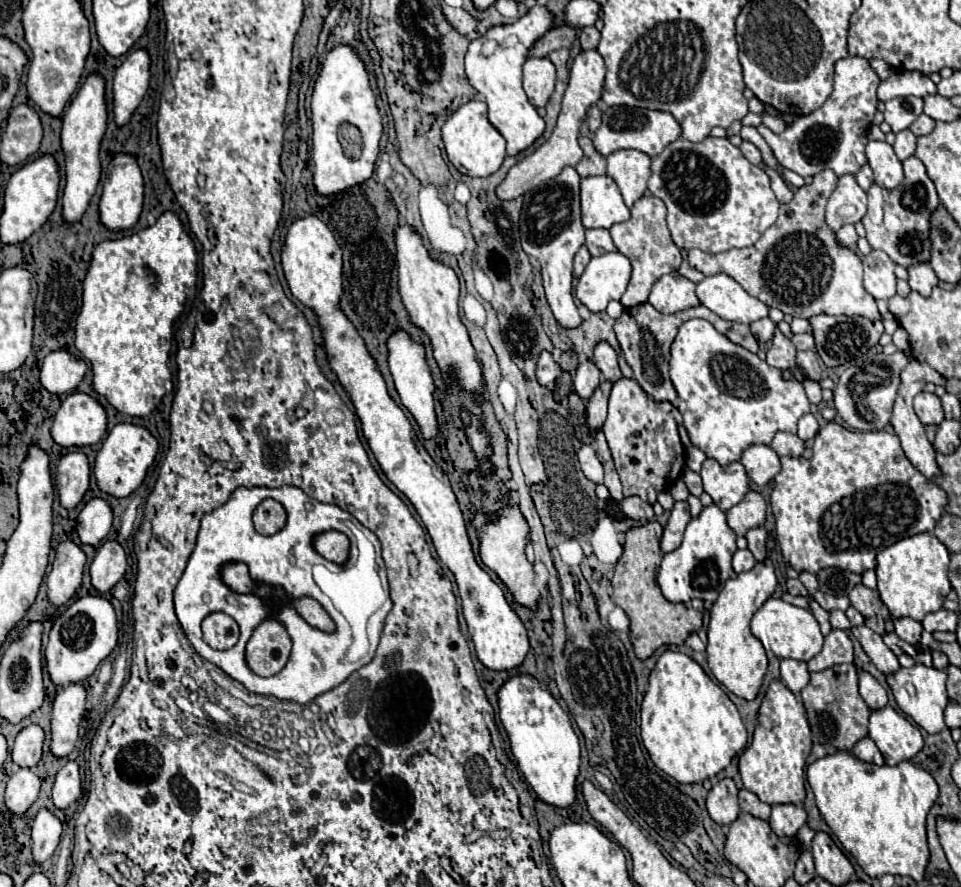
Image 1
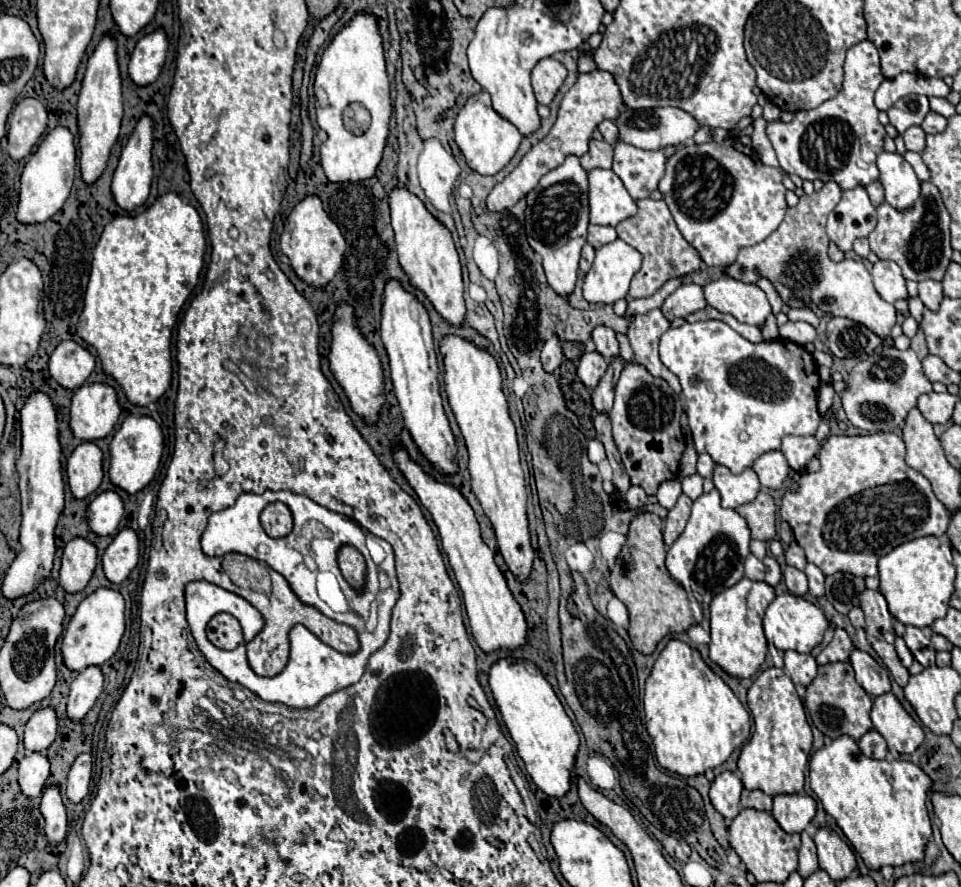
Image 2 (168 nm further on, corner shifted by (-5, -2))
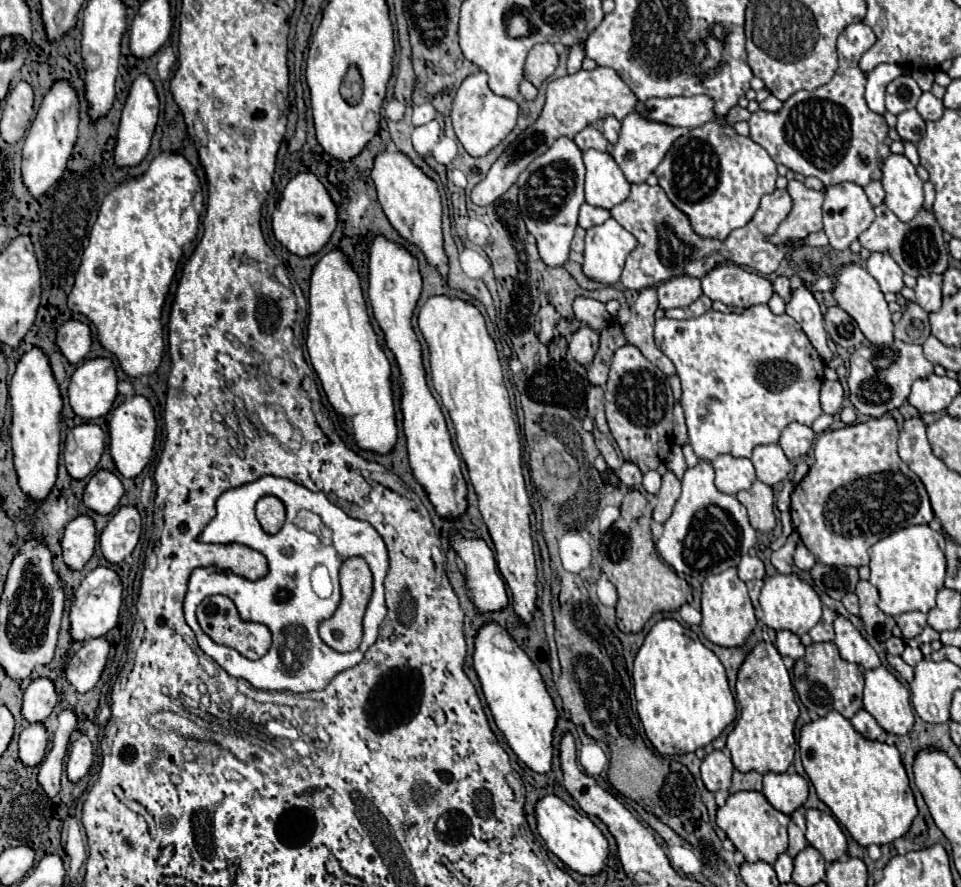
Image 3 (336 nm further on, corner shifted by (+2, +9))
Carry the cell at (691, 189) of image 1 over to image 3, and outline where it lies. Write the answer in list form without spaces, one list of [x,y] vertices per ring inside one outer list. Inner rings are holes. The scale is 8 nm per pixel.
[[[704,123],[702,127],[690,129],[688,135],[678,137],[662,163],[656,167],[654,175],[658,177],[658,183],[666,191],[666,197],[672,201],[672,205],[688,215],[694,233],[704,239],[718,241],[726,241],[734,229],[744,227],[752,221],[754,213],[760,207],[760,199],[776,191],[778,179],[776,163],[764,147],[754,143],[750,137],[738,135],[732,127],[722,127],[718,123]]]

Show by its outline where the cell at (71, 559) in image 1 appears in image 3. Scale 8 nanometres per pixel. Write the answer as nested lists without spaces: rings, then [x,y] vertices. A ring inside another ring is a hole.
[[[84,515],[70,521],[66,525],[66,531],[64,531],[60,545],[62,545],[64,563],[74,571],[82,569],[88,563],[88,559],[92,557],[94,547],[96,547],[94,521]]]

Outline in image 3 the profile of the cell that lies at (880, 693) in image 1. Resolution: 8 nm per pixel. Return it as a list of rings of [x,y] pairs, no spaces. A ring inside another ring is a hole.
[[[838,615],[834,621],[834,629],[836,629],[836,647],[842,659],[856,663],[866,671],[880,667],[880,659],[876,651],[870,647],[870,643],[860,635],[860,631],[848,619]]]

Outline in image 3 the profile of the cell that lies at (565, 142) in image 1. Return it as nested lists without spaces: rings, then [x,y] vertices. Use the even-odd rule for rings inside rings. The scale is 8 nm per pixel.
[[[596,67],[592,71],[580,69],[574,75],[566,75],[562,79],[550,81],[546,89],[546,103],[540,117],[526,131],[522,131],[514,143],[510,143],[510,147],[500,155],[500,159],[490,167],[486,179],[482,179],[472,189],[472,203],[490,205],[498,197],[502,197],[518,181],[518,175],[536,157],[546,153],[558,137],[566,135],[568,139],[574,139],[576,133],[580,133],[586,125],[604,119],[606,115],[614,115],[616,119],[622,121],[628,113],[634,111],[634,105],[636,105],[636,95],[610,67]]]

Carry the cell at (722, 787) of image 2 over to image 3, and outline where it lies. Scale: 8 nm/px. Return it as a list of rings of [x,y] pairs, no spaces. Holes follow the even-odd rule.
[[[712,751],[704,761],[702,761],[702,781],[708,791],[728,791],[732,783],[732,773],[734,765],[732,759],[726,751]]]

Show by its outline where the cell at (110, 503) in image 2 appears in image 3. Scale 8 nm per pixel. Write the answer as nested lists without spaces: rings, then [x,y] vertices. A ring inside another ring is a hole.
[[[98,471],[90,477],[84,489],[84,505],[94,513],[108,515],[118,507],[120,497],[124,495],[124,487],[120,479],[110,471]]]

